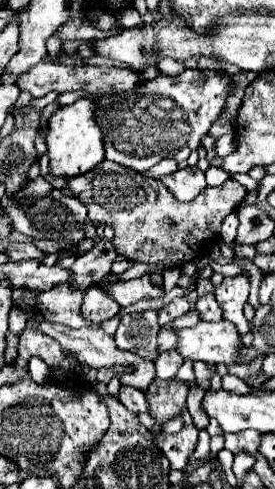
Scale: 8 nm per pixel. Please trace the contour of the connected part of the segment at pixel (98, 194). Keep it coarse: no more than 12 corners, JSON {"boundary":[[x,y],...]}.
{"boundary":[[115,162],[67,178],[115,252],[175,268],[219,240],[245,186],[179,202]]}

